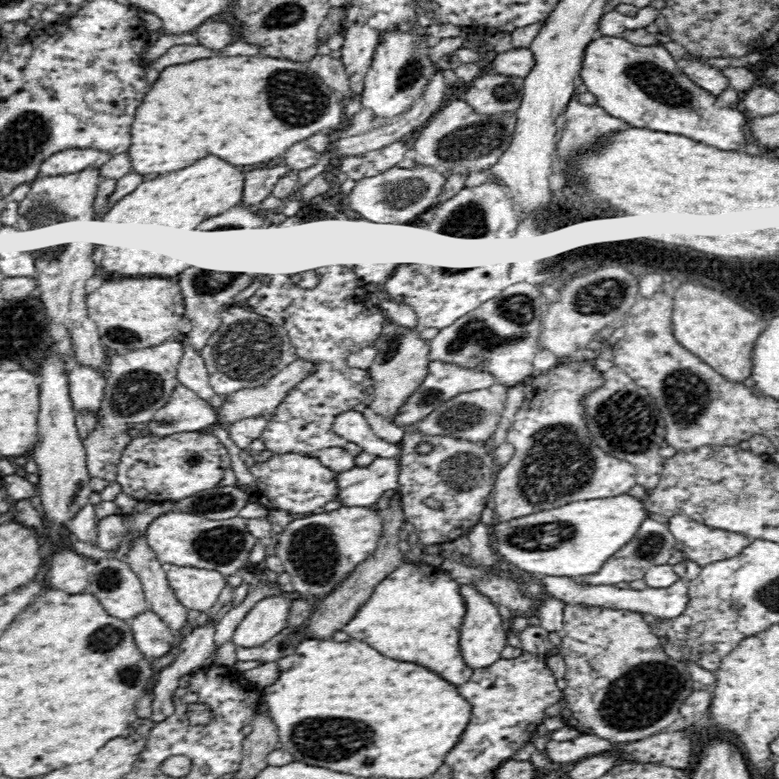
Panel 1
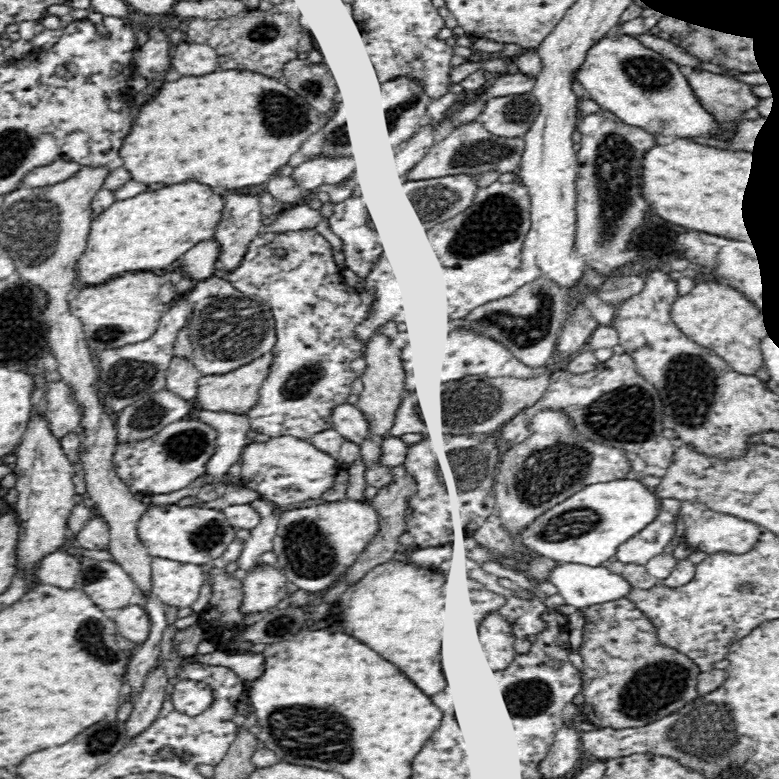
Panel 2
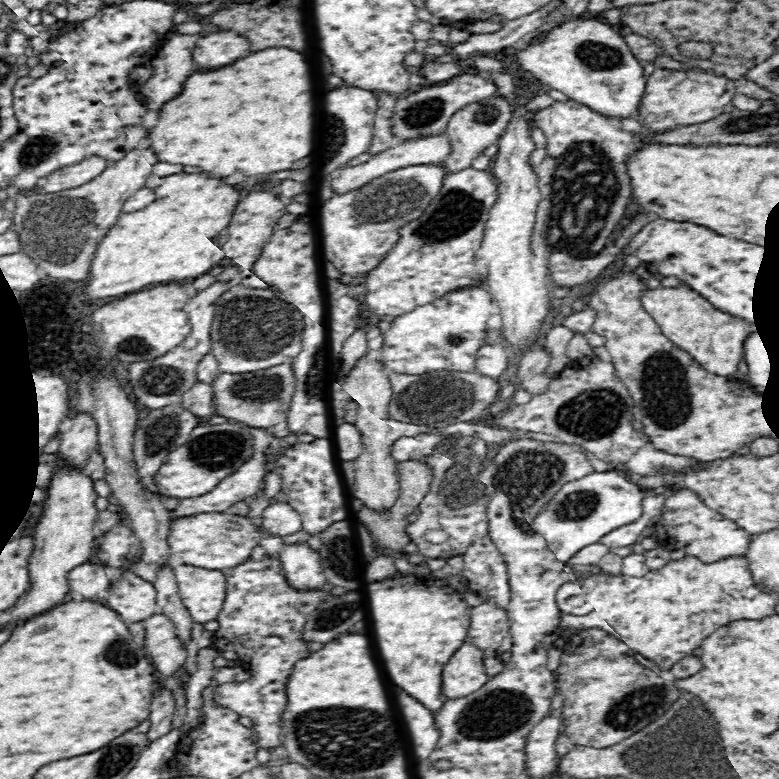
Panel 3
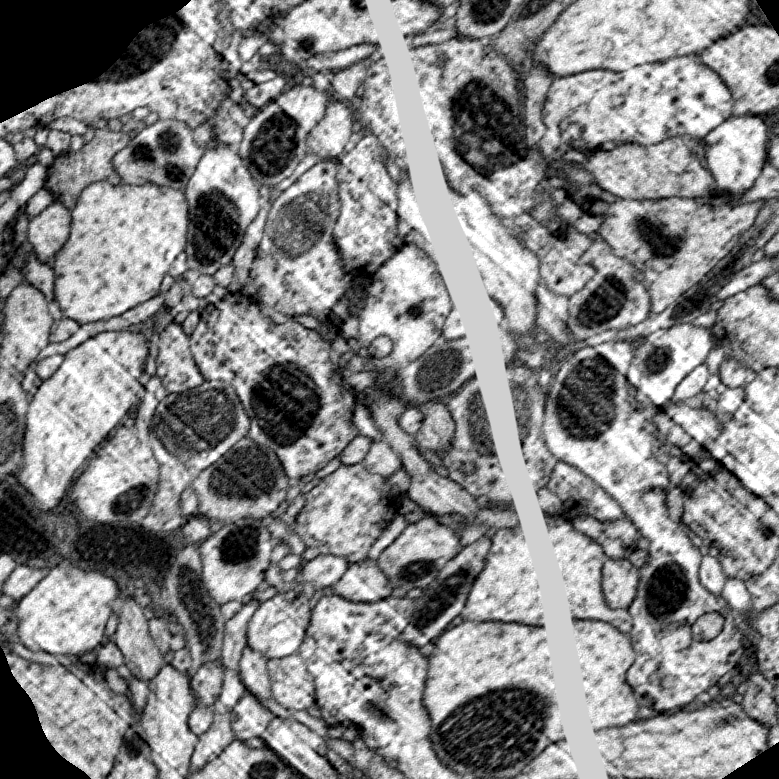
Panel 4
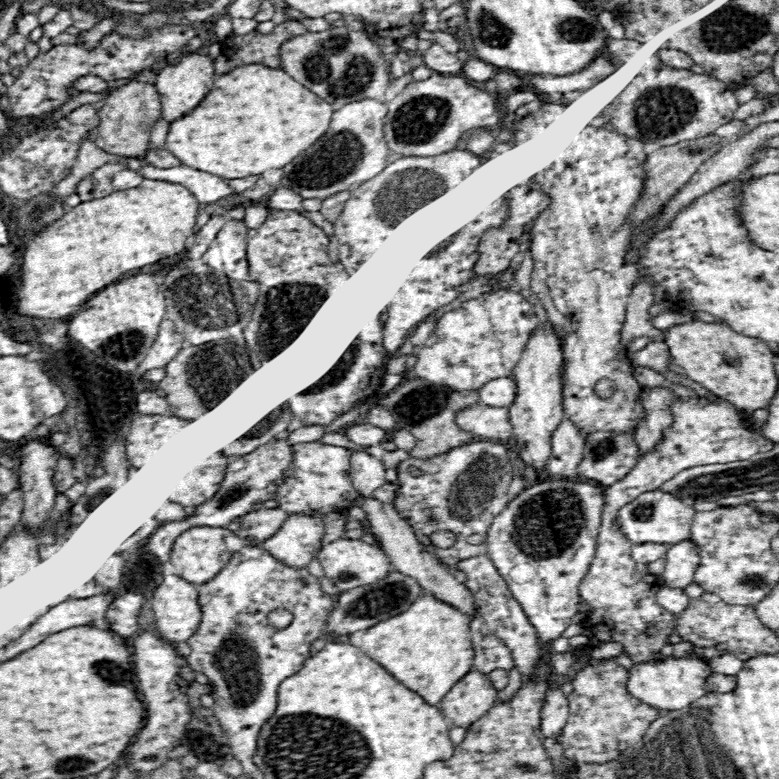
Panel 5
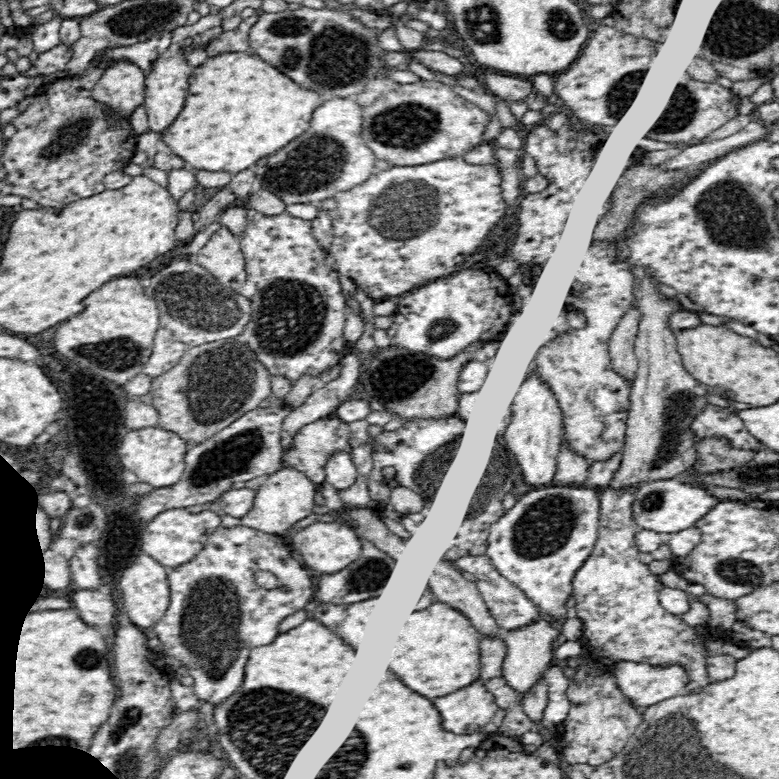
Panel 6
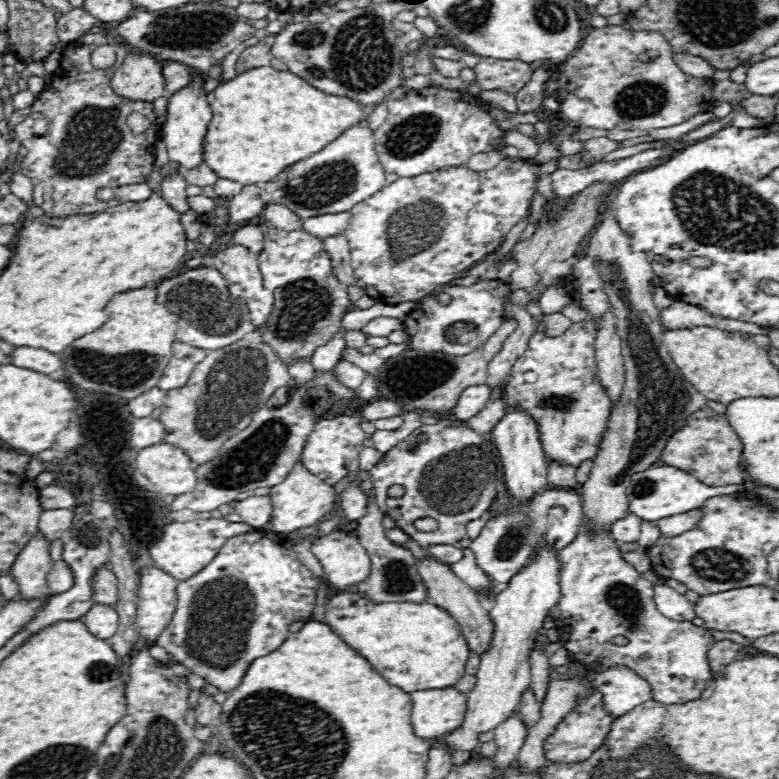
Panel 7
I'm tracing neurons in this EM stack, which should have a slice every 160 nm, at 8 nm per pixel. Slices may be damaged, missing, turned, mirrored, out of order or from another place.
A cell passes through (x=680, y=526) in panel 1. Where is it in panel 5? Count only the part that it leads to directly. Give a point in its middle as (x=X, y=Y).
(x=737, y=562)

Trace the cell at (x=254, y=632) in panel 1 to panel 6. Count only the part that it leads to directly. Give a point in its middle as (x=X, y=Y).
(x=288, y=496)

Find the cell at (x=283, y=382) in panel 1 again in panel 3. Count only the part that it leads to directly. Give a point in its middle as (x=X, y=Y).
(x=260, y=400)

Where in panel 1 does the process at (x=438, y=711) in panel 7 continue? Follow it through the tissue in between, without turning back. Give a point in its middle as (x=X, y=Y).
(x=483, y=637)

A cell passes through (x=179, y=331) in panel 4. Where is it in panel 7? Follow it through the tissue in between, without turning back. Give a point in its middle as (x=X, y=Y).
(x=240, y=267)

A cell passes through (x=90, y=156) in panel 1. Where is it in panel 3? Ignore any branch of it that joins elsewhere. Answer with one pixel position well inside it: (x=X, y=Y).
(x=69, y=178)

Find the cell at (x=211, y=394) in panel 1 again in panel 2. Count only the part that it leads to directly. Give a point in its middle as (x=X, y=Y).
(x=182, y=377)

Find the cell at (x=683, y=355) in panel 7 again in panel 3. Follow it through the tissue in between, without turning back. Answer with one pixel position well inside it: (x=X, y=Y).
(x=715, y=340)

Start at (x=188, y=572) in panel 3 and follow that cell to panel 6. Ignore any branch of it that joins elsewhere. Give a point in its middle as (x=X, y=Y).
(x=145, y=586)

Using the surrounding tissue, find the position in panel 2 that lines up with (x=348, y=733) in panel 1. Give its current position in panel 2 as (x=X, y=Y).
(x=334, y=728)

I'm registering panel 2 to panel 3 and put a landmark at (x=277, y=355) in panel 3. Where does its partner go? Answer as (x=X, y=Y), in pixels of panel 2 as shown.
(x=245, y=351)

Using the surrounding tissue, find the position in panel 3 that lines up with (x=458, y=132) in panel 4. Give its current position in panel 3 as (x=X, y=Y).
(x=558, y=198)

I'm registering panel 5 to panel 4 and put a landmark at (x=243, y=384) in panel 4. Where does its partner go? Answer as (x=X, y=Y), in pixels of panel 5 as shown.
(x=271, y=294)

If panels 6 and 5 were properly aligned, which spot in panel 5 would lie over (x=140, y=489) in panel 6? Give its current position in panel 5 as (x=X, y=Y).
(x=165, y=511)

